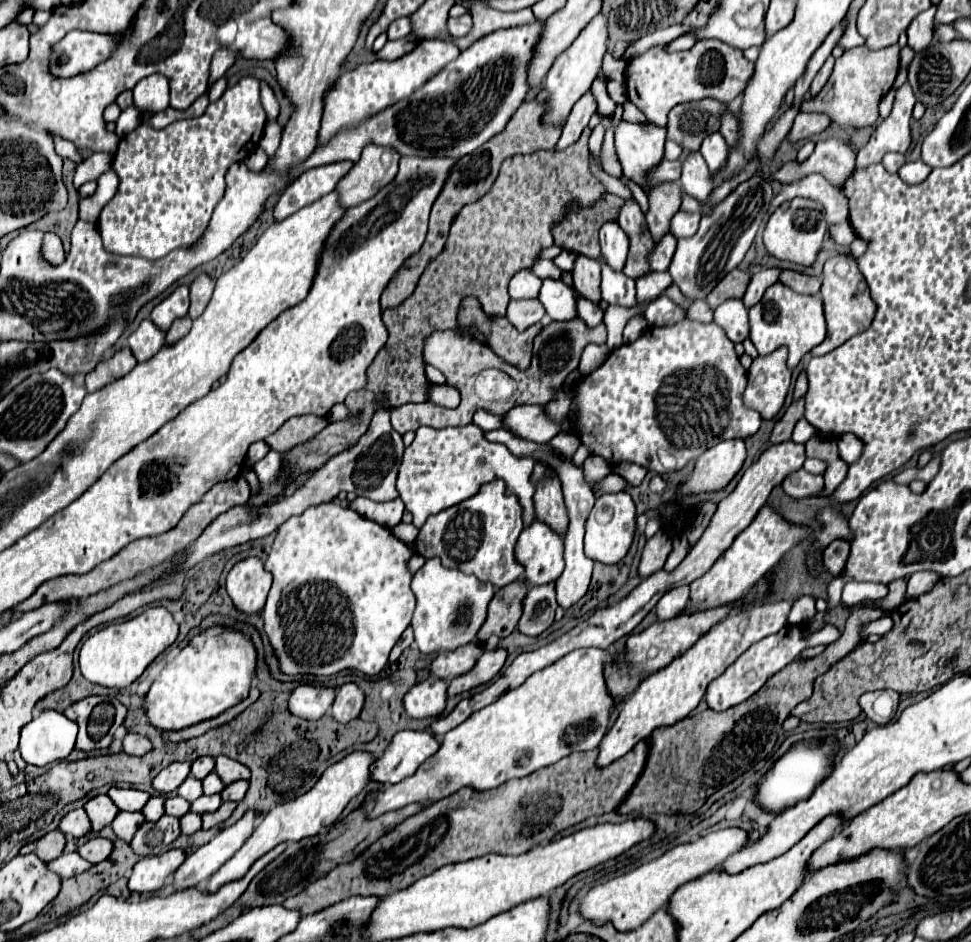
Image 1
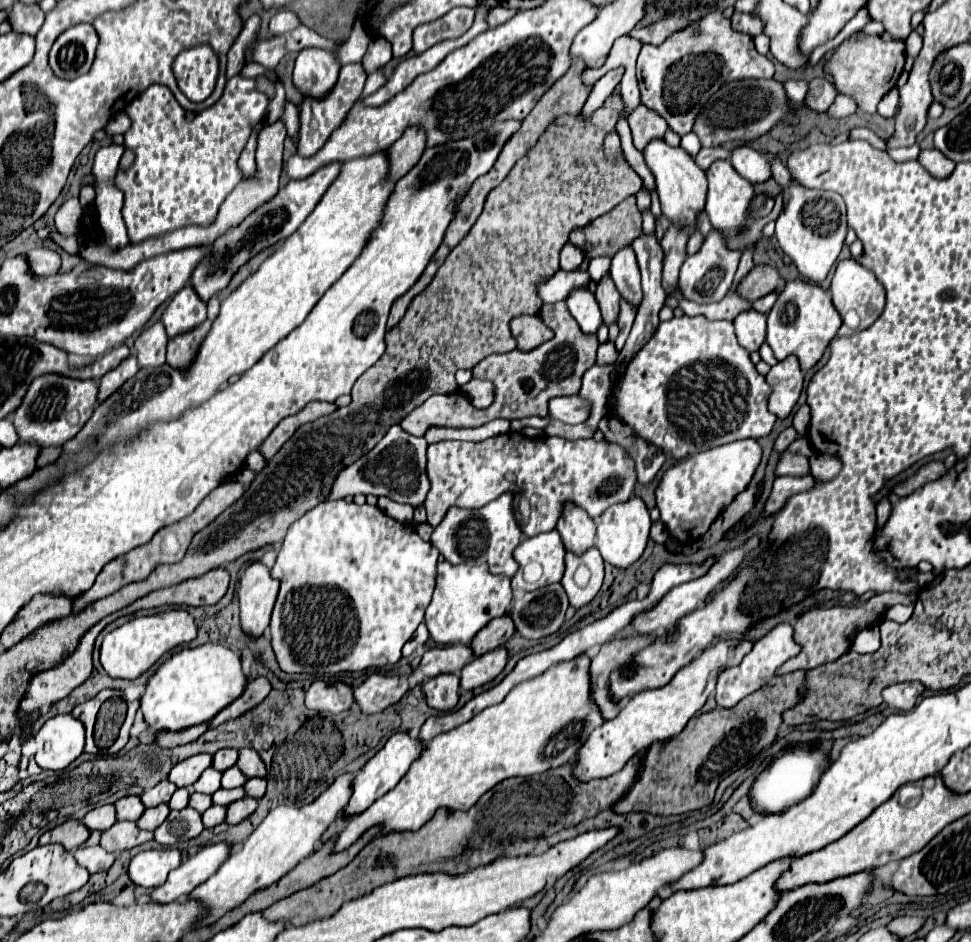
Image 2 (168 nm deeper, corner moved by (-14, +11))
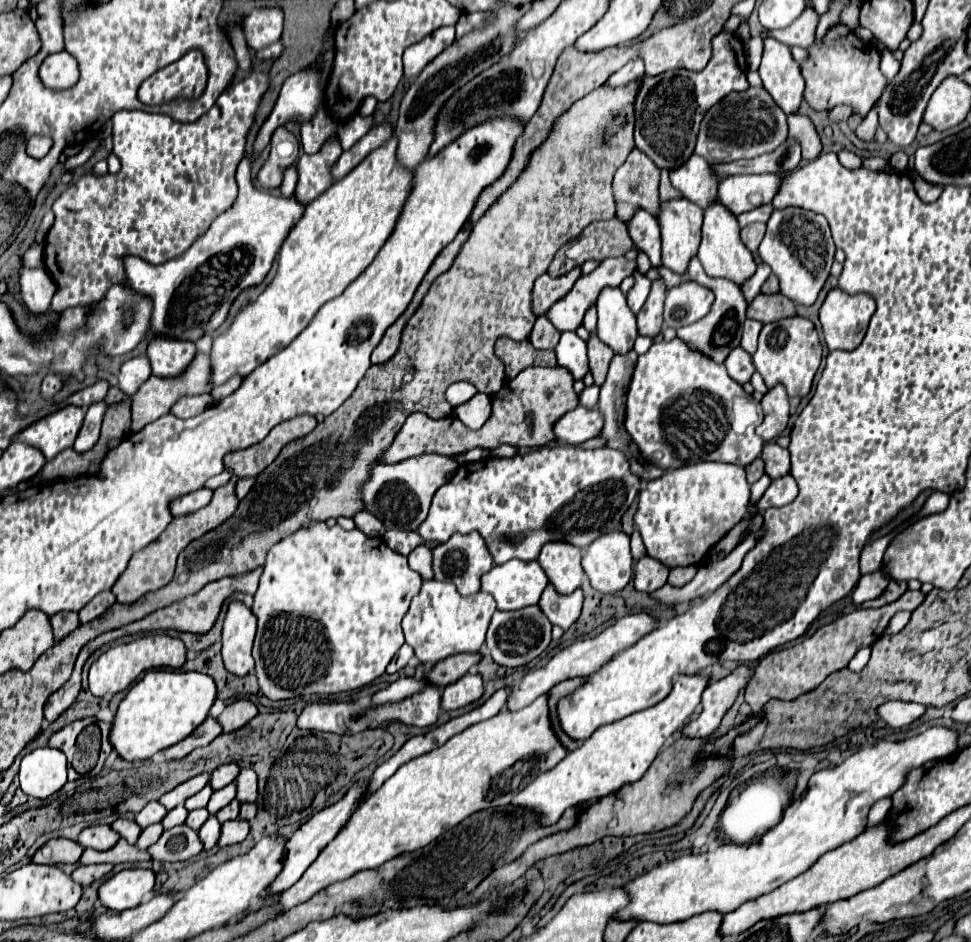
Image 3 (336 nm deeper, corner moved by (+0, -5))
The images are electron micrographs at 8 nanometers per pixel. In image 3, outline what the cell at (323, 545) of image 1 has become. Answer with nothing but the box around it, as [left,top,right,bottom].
[251,522,423,700]

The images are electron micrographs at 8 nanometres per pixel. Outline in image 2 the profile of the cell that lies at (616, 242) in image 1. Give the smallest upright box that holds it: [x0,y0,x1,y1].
[611,246,643,308]

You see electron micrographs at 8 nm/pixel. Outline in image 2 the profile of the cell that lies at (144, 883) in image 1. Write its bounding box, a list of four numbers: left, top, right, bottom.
[127,848,181,888]

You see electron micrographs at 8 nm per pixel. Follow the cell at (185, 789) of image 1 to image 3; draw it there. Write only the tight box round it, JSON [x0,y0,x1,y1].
[185,784,213,810]

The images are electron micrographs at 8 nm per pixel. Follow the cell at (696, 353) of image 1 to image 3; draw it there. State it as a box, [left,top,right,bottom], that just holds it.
[625,338,763,470]

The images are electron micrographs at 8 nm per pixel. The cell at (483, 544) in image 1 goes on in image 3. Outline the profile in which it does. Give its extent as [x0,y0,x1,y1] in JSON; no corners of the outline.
[433,532,493,596]

